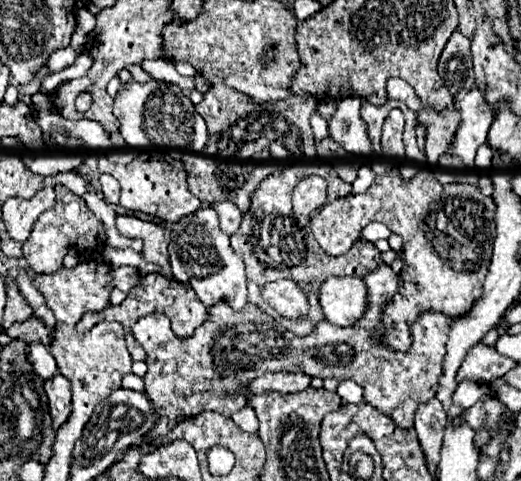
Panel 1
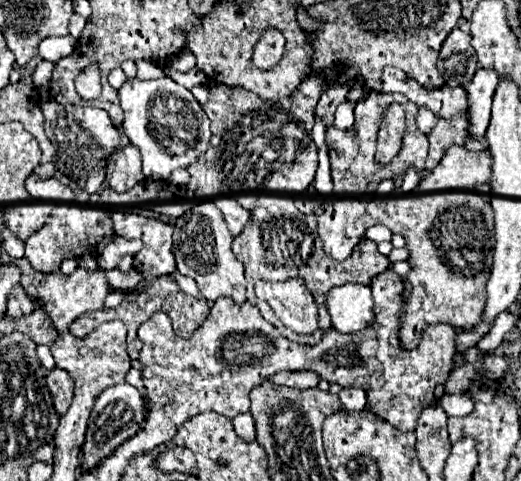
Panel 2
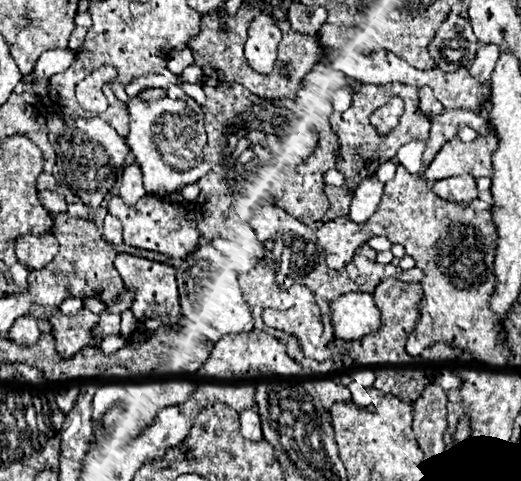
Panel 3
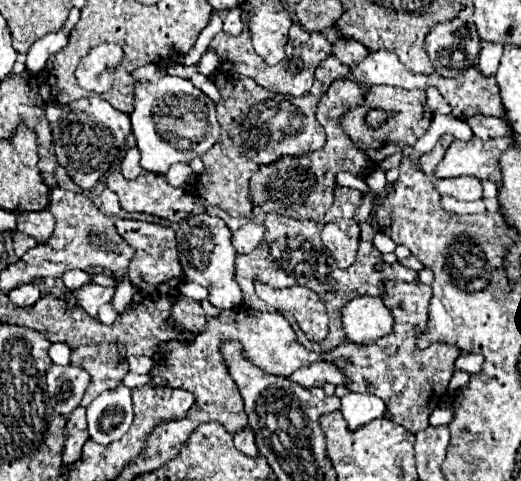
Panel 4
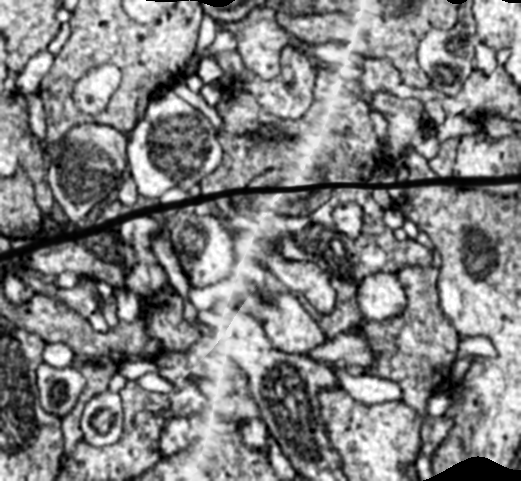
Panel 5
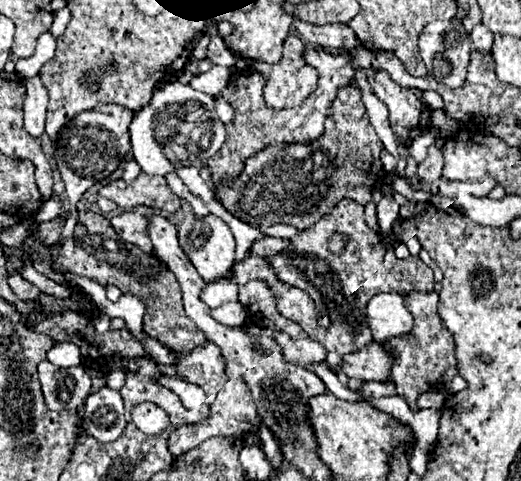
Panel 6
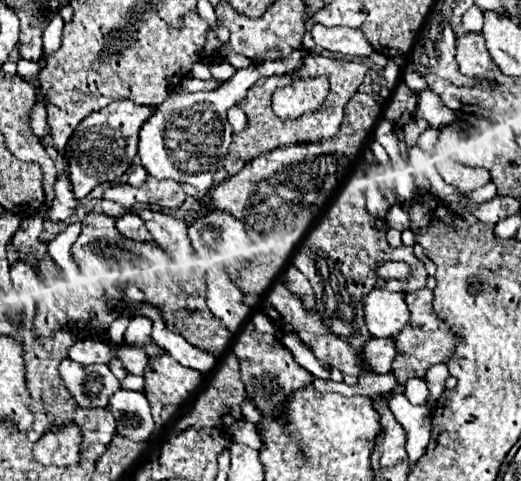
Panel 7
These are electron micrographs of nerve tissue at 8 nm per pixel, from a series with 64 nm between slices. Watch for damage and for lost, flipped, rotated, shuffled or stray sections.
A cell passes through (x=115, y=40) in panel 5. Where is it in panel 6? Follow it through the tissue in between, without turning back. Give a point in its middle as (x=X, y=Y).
(x=106, y=27)

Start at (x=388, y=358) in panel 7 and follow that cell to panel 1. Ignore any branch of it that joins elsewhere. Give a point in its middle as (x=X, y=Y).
(x=286, y=383)

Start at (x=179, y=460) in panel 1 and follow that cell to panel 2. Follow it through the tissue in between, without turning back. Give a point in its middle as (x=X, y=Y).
(x=179, y=459)

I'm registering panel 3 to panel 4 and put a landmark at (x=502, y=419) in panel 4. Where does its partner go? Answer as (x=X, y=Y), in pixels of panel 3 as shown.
(x=499, y=386)

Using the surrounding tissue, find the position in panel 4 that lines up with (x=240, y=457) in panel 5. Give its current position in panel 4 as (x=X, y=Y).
(x=233, y=473)

